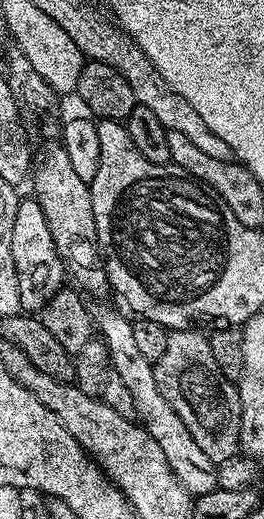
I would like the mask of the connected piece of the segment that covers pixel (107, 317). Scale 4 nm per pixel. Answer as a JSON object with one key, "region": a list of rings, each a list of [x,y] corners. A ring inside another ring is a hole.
{"region":[[[103,309],[100,313],[96,312],[93,321],[98,332],[99,329],[101,331],[102,340],[107,342],[113,373],[119,376],[128,387],[133,397],[136,414],[139,417],[143,416],[141,418],[143,428],[149,431],[149,435],[153,435],[153,439],[157,439],[162,453],[165,454],[165,463],[169,463],[173,475],[177,475],[179,482],[192,495],[208,493],[216,489],[216,462],[211,461],[209,455],[205,455],[205,451],[201,451],[201,447],[197,447],[193,435],[189,435],[185,423],[181,423],[181,417],[173,411],[173,407],[169,407],[169,403],[165,403],[165,397],[161,395],[161,391],[157,387],[155,366],[152,361],[145,359],[145,355],[141,355],[141,347],[137,347],[137,338],[133,335],[132,322],[126,321],[115,309]]]}

